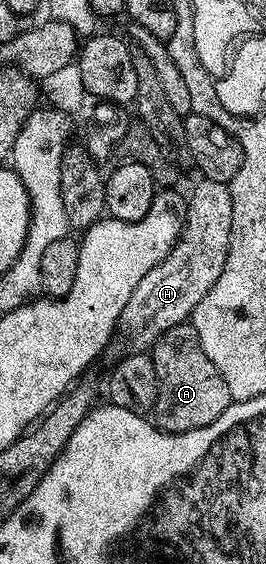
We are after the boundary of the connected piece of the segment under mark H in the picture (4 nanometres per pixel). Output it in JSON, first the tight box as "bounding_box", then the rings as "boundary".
{"bounding_box":[125,178,233,353],"boundary":[[[200,178],[185,203],[183,231],[175,248],[158,263],[133,289],[135,299],[135,331],[125,331],[126,350],[143,353],[169,329],[188,322],[201,305],[201,297],[217,285],[221,269],[225,269],[233,229],[233,197],[230,186],[212,179]]]}

